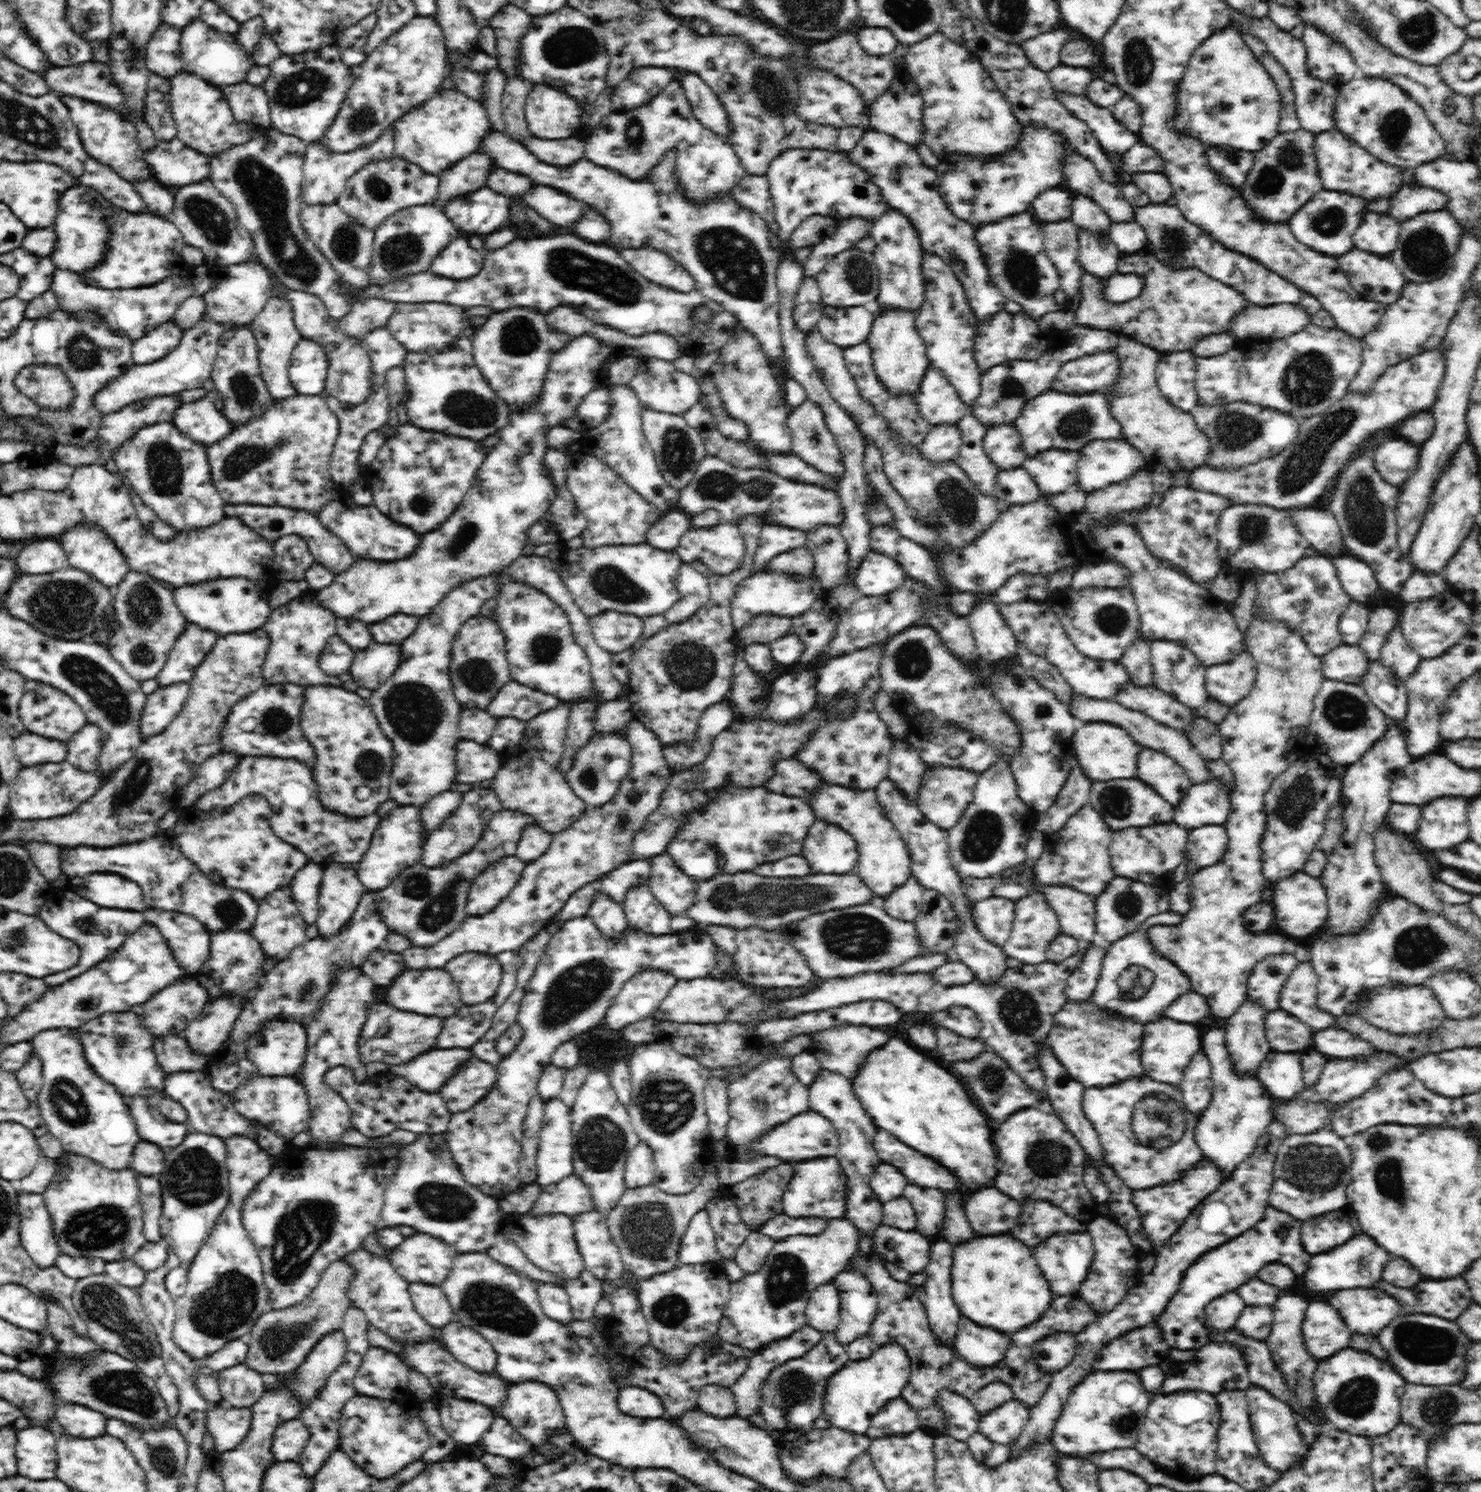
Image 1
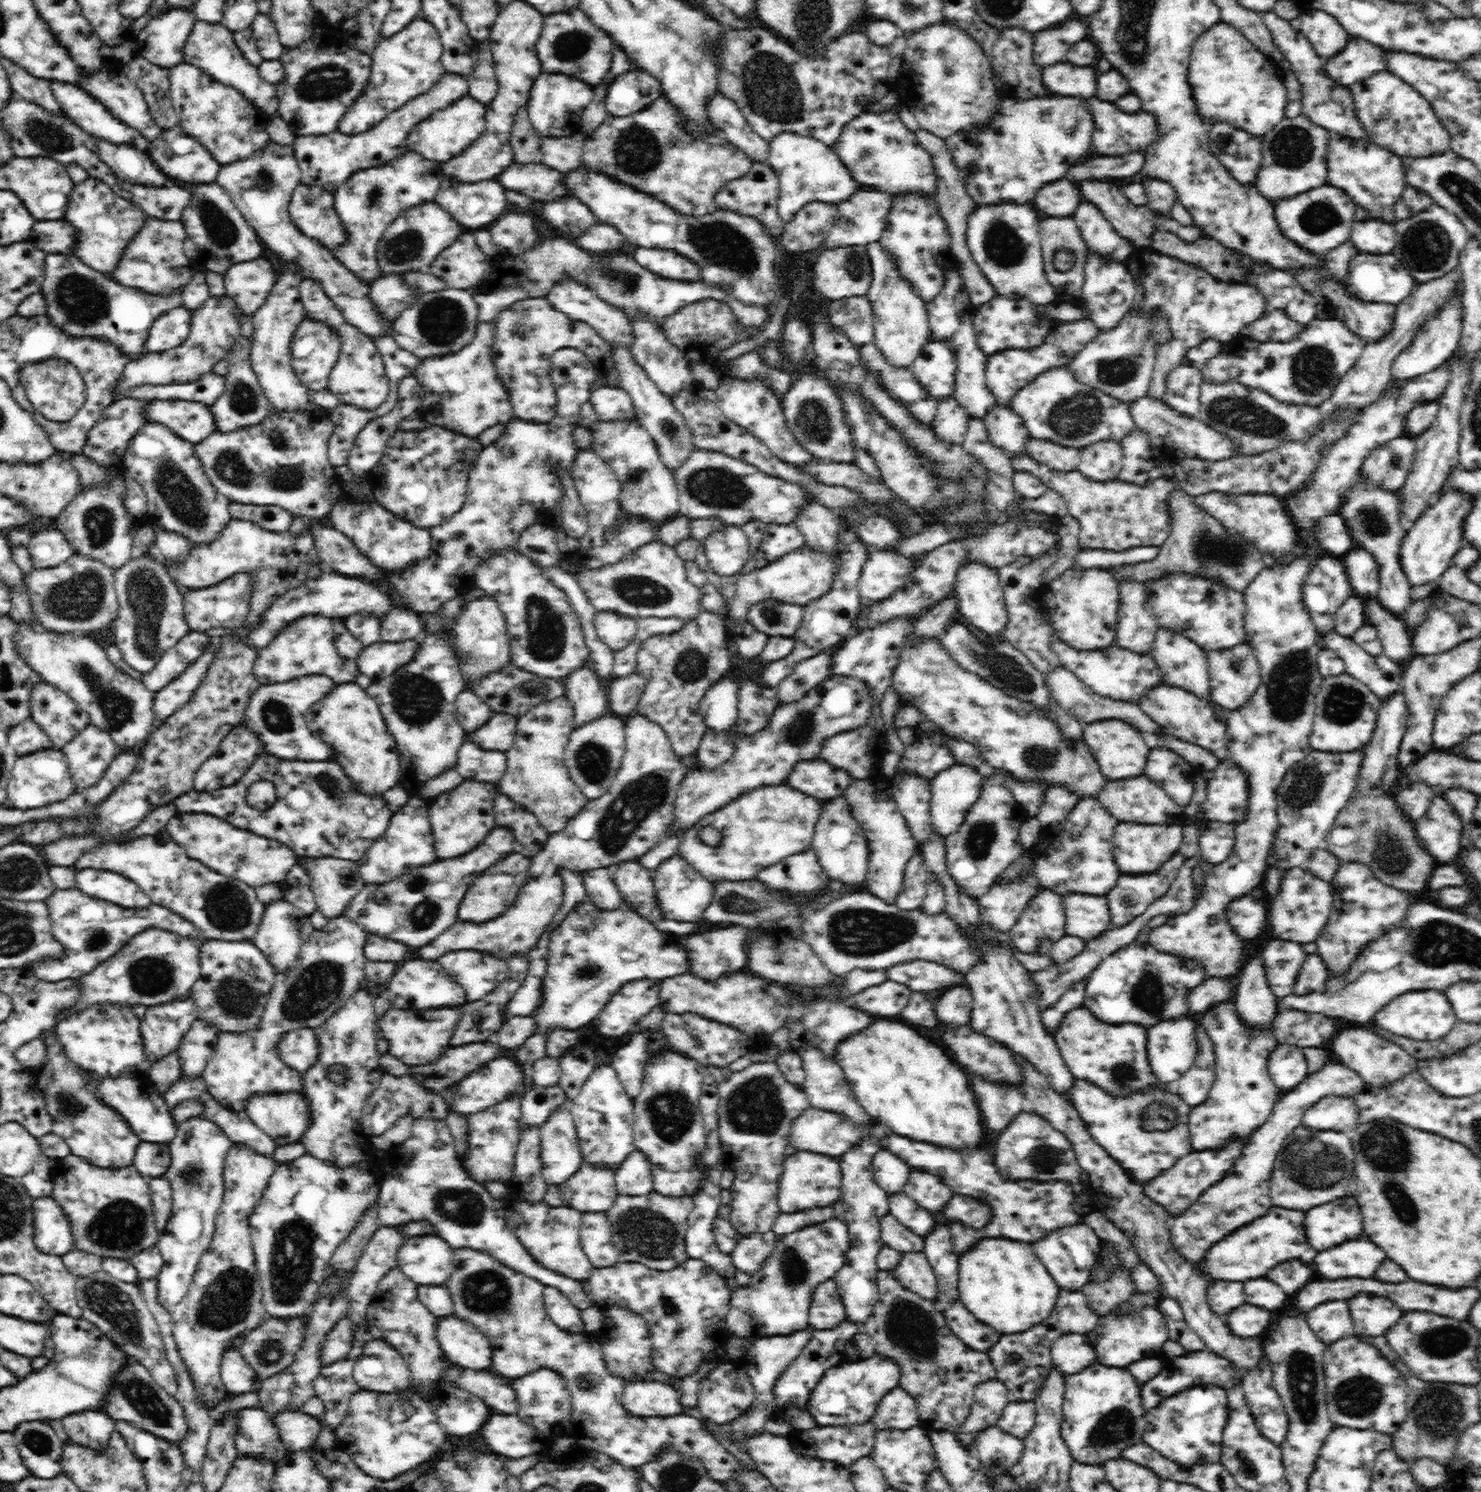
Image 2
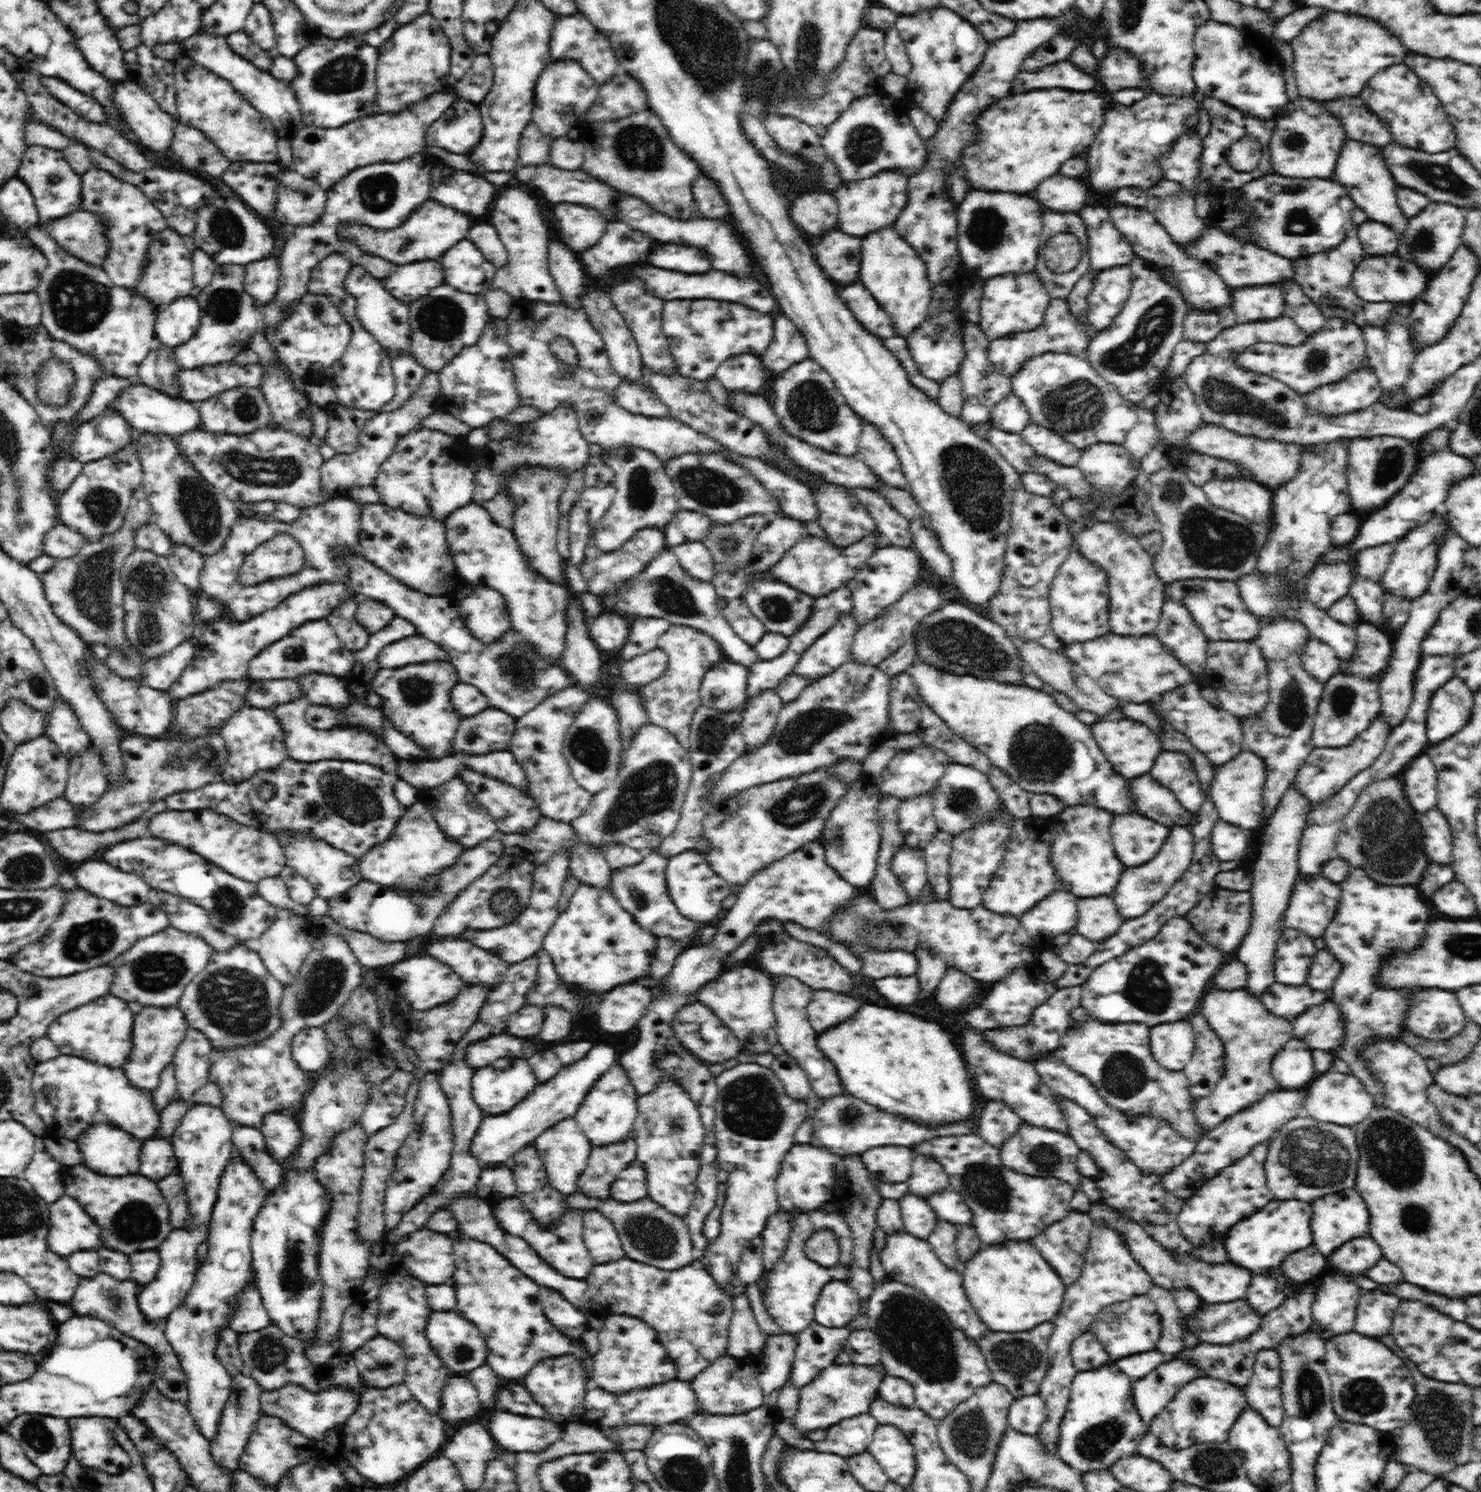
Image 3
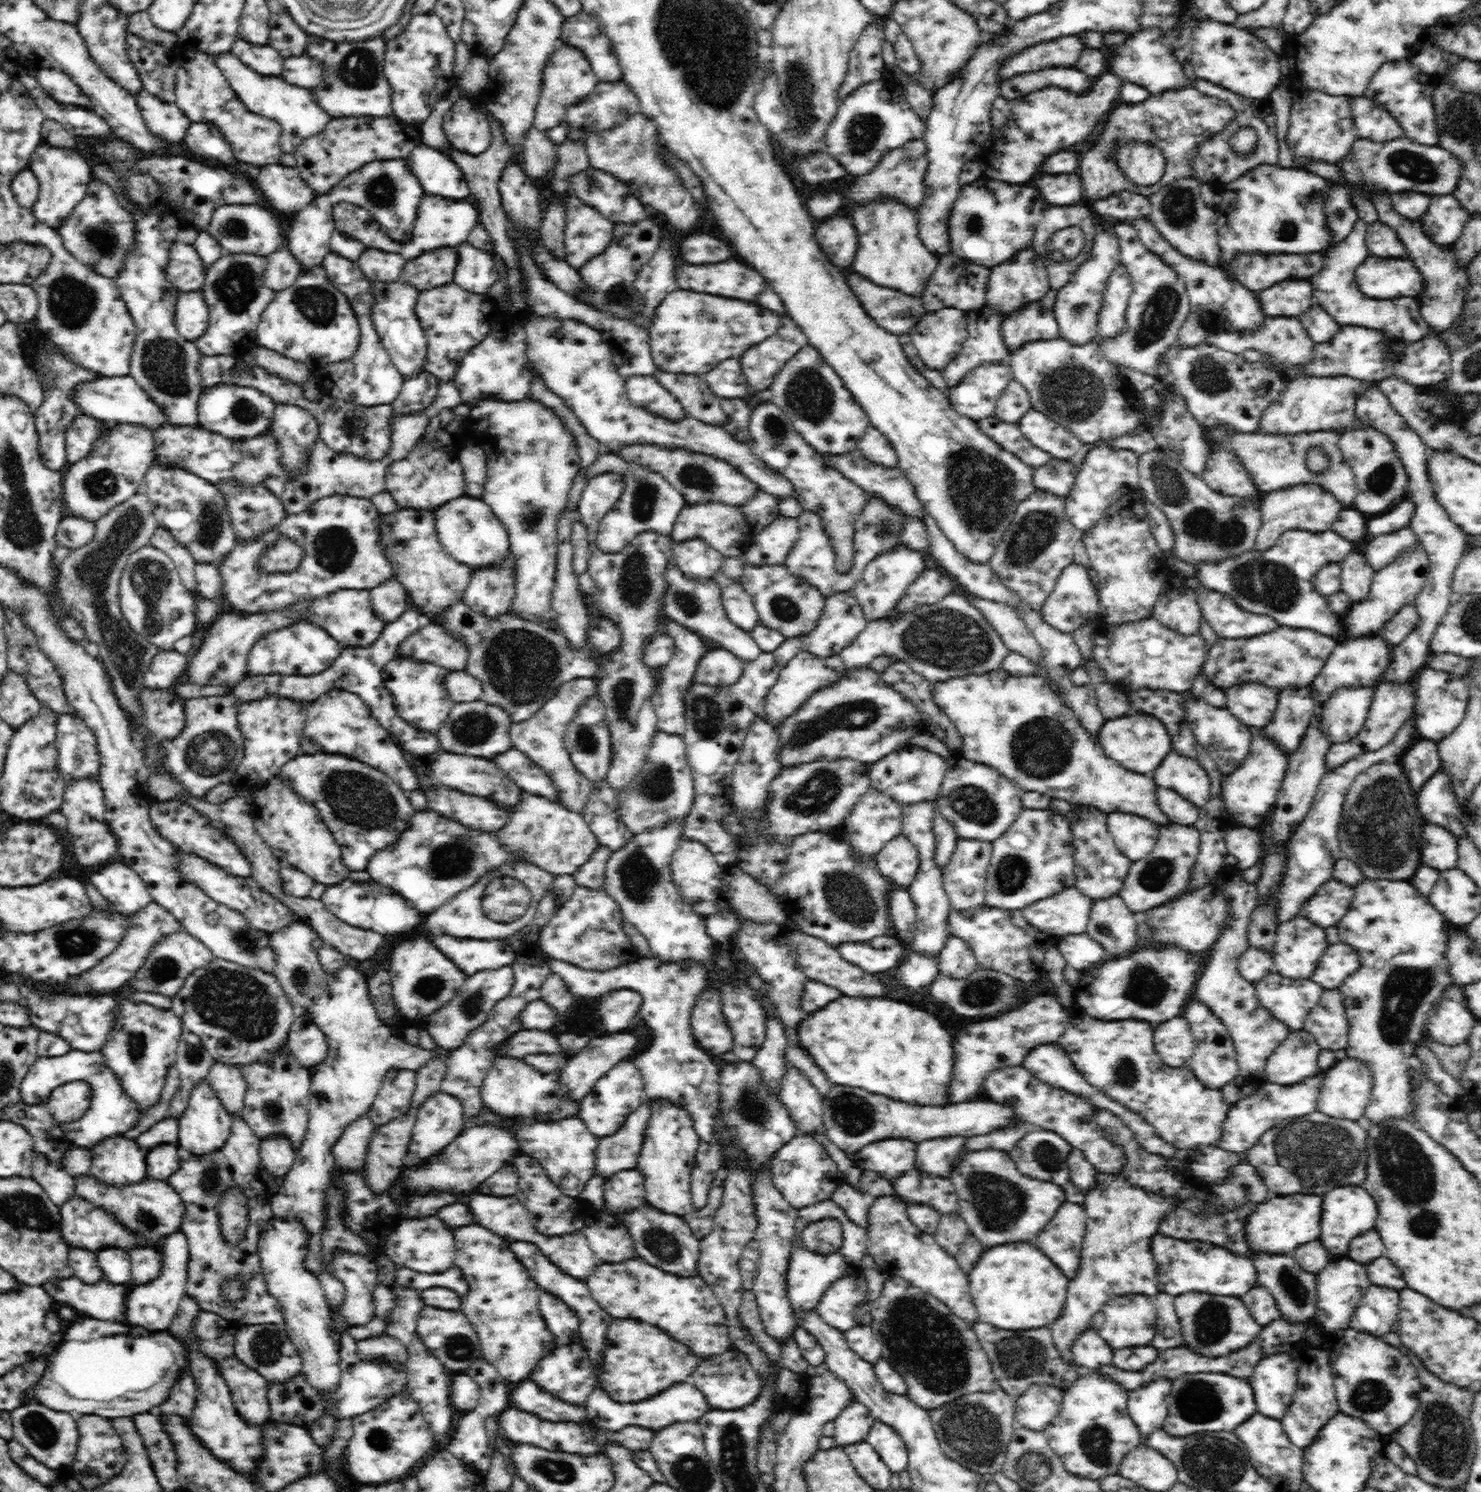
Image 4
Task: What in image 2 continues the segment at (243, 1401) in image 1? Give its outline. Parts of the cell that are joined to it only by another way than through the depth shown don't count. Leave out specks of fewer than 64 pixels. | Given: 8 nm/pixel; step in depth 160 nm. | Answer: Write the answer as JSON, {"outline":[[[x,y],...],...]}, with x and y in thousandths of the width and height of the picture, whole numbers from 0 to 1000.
{"outline":[[[155,903],[151,908],[149,916],[149,924],[153,932],[157,936],[174,934],[177,924],[174,922],[159,903]]]}

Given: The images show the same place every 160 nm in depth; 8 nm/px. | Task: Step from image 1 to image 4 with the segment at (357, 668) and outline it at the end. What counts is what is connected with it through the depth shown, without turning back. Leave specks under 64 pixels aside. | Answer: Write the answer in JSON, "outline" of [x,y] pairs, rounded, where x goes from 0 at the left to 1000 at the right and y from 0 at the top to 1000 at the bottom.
{"outline":[[[291,417],[269,433],[267,441],[283,442],[294,444],[303,450],[312,450],[316,445],[317,435],[313,430],[302,426],[298,419]]]}

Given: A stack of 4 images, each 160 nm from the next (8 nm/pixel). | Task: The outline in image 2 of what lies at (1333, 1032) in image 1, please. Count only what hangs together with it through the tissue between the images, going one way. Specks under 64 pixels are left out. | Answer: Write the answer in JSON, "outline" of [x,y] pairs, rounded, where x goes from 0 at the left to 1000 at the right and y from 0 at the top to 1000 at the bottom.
{"outline":[[[912,686],[913,690],[907,690],[899,696],[899,701],[896,702],[899,710],[917,719],[923,728],[936,729],[937,727],[941,727],[945,723],[955,718],[957,714],[957,710],[953,708],[947,702],[939,698],[937,696],[932,696],[928,692],[925,692],[918,688]]]}

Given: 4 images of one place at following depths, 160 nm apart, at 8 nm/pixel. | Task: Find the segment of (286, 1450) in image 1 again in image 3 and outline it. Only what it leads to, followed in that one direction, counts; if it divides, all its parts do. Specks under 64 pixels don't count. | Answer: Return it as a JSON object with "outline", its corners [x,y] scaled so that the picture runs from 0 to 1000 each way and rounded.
{"outline":[[[195,928],[188,932],[178,933],[176,940],[178,948],[189,950],[193,956],[214,966],[221,958],[229,957],[242,942],[243,936],[244,934],[236,933],[234,930],[223,930],[220,933],[211,934],[203,929]]]}

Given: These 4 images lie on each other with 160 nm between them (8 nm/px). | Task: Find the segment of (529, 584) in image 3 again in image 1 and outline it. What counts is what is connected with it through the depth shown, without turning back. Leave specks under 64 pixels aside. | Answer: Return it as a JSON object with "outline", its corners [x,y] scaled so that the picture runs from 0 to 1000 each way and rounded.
{"outline":[[[343,385],[338,385],[334,415],[342,430],[342,441],[346,456],[375,466],[379,471],[404,468],[398,442],[388,430],[383,412],[369,398],[362,393],[348,390]]]}

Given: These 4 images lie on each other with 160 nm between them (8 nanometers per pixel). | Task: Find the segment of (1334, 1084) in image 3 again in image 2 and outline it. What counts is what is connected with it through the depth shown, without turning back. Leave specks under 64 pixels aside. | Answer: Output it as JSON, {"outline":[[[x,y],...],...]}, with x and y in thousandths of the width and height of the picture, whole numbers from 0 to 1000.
{"outline":[[[895,735],[880,745],[878,755],[905,758],[909,755],[916,755],[917,746],[914,735]]]}

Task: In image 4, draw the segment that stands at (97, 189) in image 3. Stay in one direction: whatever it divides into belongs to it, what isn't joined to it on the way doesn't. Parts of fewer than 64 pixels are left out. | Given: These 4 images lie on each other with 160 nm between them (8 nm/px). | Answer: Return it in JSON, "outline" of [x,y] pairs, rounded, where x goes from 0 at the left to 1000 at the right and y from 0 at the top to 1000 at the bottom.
{"outline":[[[66,110],[61,115],[62,120],[75,125],[80,135],[90,144],[91,153],[95,154],[95,160],[91,160],[92,168],[89,168],[83,174],[84,184],[77,186],[93,221],[87,243],[88,253],[109,274],[115,285],[134,286],[134,271],[138,261],[136,249],[134,248],[137,237],[131,229],[123,227],[119,222],[119,202],[122,196],[116,193],[111,182],[115,165],[120,161],[123,151],[120,145],[109,140],[100,139],[99,142],[93,142],[82,129],[82,116],[78,113]]]}

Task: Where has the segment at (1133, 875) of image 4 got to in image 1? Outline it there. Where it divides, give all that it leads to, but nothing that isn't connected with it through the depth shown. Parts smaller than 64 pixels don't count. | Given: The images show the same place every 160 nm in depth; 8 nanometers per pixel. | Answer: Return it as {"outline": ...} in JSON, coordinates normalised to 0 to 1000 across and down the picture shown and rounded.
{"outline":[[[752,588],[747,596],[739,601],[739,624],[750,632],[768,623],[775,615],[790,611],[790,598],[785,594],[764,591],[762,588]]]}

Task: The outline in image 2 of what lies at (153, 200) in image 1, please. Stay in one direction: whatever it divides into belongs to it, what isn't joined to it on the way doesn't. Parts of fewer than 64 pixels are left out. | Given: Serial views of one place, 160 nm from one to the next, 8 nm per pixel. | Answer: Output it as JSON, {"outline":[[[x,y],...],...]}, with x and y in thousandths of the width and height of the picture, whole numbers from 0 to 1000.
{"outline":[[[68,93],[64,94],[69,108],[82,120],[88,123],[95,123],[99,125],[109,125],[113,121],[113,118],[108,115],[101,106],[98,101],[86,97],[74,97]]]}

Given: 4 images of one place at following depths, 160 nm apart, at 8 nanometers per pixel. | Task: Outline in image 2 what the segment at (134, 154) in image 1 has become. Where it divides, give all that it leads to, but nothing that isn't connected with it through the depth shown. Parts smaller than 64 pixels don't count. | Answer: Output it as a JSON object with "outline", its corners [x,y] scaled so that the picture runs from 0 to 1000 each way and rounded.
{"outline":[[[34,54],[34,60],[43,77],[51,82],[57,89],[64,92],[64,94],[68,93],[78,97],[86,97],[95,101],[99,101],[101,94],[98,91],[96,91],[94,87],[79,80],[78,77],[70,71],[70,69],[68,69],[65,66],[59,63],[59,61],[54,60],[54,58],[50,56],[41,54]]]}

